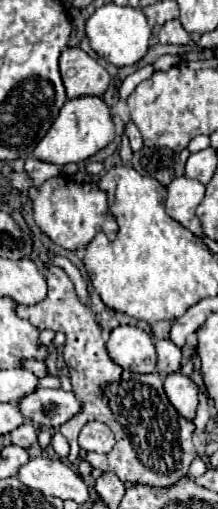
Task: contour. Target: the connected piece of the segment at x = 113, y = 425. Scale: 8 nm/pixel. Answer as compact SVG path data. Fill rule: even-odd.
M50 267L46 271L48 297L34 307L16 307L16 313L28 319L36 329L54 329L66 333L64 361L70 369L72 385L76 397L82 401L82 413L72 417L62 425L62 433L70 443L70 461L78 459L78 435L80 429L90 421L104 421L116 433L116 449L107 454L90 452L91 465L104 472L116 473L120 481L144 483L150 487L172 487L182 477L188 475L188 467L196 457L196 447L192 443L194 423L182 419L170 405L164 389L162 377L158 373L138 375L116 365L108 351L106 341L100 335L100 325L94 313L78 301L74 283L60 267ZM110 405L120 405L120 415L114 415ZM142 431L142 459L132 443L132 435Z

